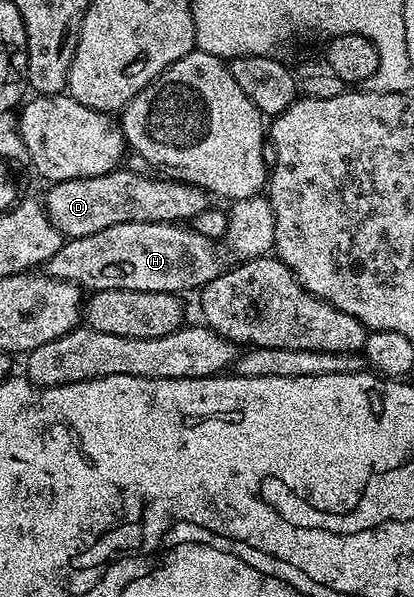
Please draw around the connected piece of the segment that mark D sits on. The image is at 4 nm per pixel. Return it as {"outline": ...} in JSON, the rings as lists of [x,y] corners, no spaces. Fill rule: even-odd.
{"outline":[[[118,168],[103,176],[76,178],[54,182],[48,187],[43,205],[49,223],[66,239],[91,236],[91,232],[103,232],[111,224],[128,222],[188,223],[199,212],[210,209],[211,198],[190,182],[178,182],[169,176],[148,178],[136,175],[126,168]]]}

